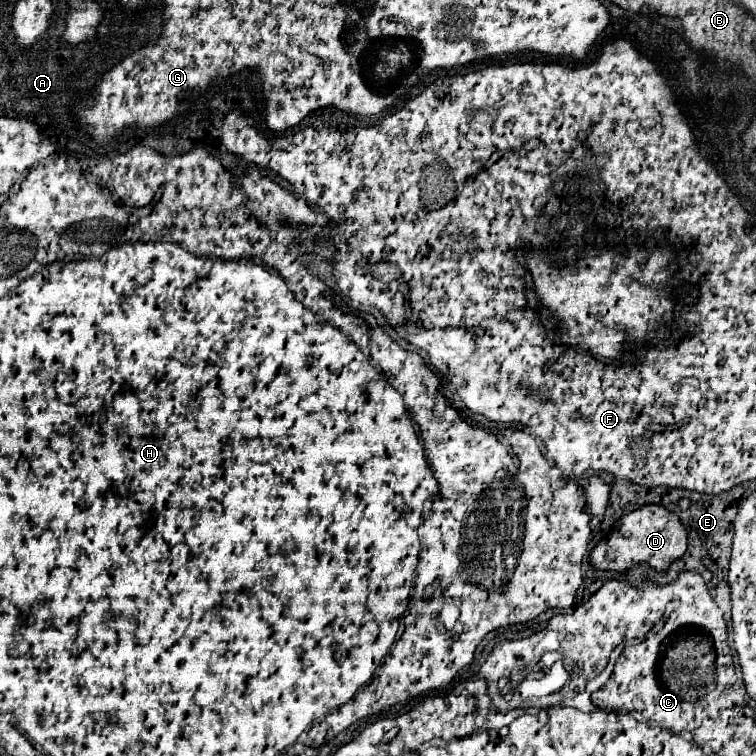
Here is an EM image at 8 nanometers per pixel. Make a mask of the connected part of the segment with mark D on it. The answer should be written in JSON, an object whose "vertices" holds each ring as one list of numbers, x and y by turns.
{"vertices":[[649,504,623,516,613,526,611,534,593,548,589,562,597,570,613,570,621,574,637,564,649,564,653,570,661,572,667,570,671,562,679,560,685,554,685,550,687,550,687,530,677,518,677,514,669,512,663,506]]}

